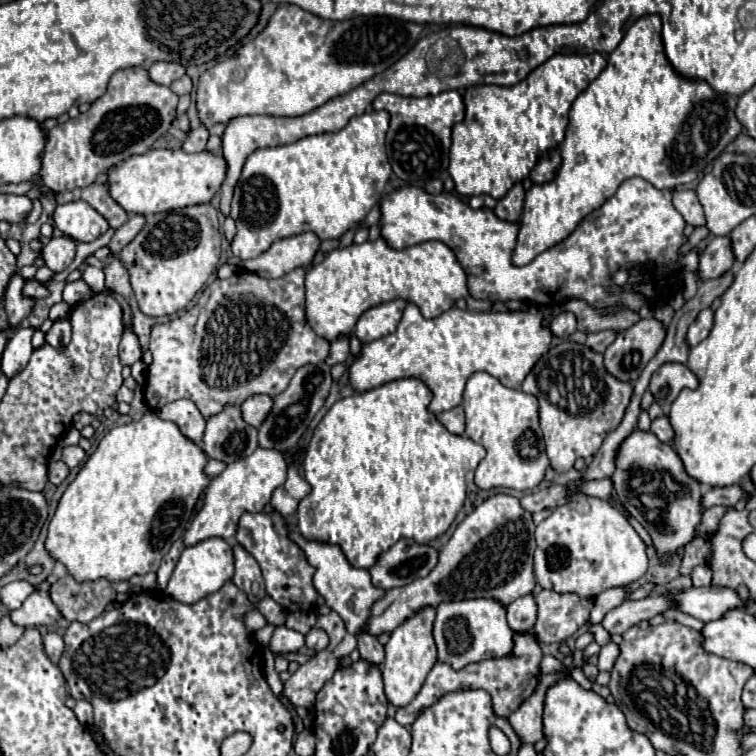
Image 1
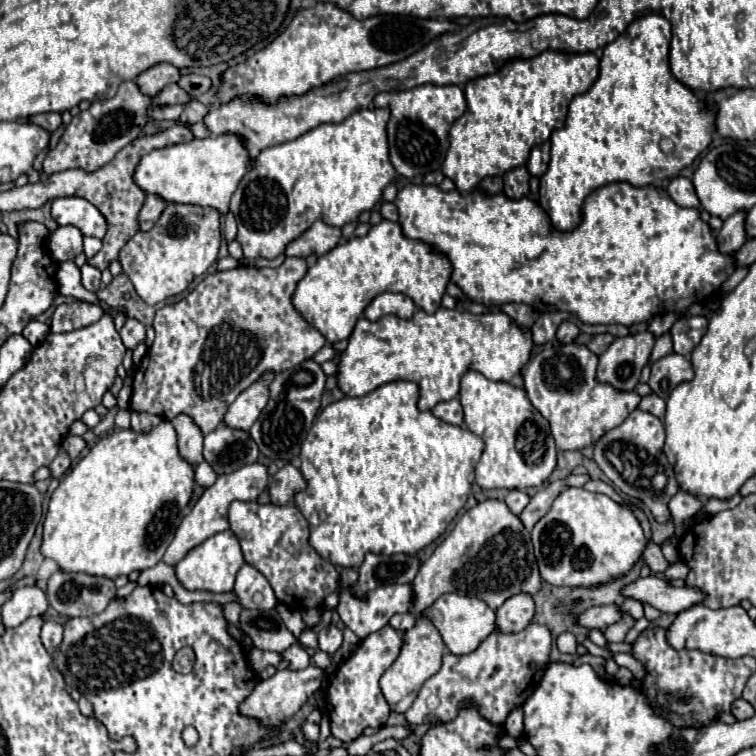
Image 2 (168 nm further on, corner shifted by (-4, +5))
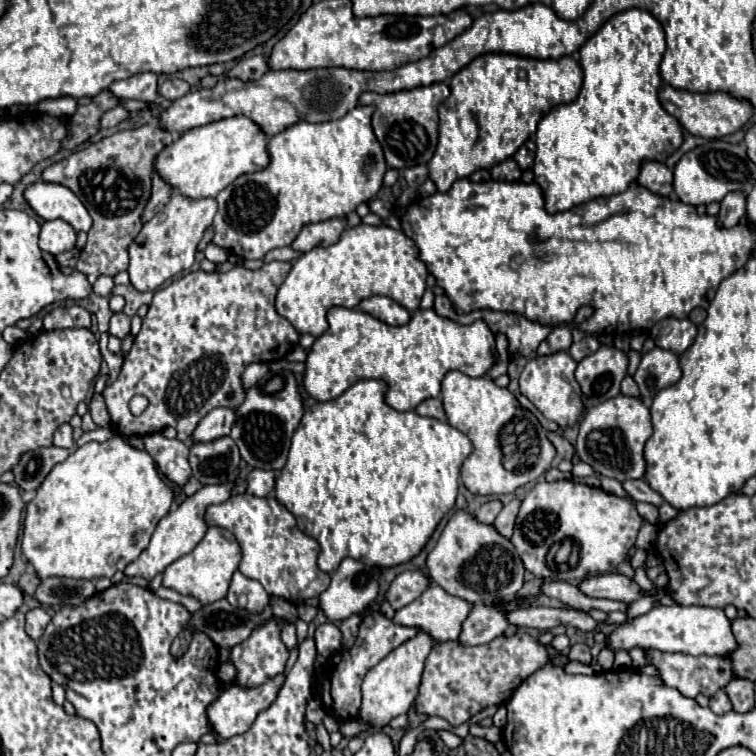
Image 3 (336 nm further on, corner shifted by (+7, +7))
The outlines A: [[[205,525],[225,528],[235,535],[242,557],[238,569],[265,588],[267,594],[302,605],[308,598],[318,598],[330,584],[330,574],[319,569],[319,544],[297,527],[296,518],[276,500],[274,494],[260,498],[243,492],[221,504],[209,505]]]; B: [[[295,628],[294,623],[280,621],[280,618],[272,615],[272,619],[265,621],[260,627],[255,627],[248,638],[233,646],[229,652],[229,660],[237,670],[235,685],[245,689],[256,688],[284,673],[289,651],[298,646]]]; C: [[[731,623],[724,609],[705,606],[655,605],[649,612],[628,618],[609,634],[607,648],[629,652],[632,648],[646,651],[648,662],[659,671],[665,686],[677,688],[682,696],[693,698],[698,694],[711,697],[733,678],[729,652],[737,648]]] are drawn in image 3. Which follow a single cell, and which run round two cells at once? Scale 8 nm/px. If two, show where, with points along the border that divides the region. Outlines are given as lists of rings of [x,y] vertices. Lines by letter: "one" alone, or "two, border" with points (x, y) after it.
A: one
B: two, border (281, 621), (280, 639), (289, 650)
C: two, border (645, 650), (656, 649), (658, 651), (688, 653), (690, 655), (724, 655), (727, 657)

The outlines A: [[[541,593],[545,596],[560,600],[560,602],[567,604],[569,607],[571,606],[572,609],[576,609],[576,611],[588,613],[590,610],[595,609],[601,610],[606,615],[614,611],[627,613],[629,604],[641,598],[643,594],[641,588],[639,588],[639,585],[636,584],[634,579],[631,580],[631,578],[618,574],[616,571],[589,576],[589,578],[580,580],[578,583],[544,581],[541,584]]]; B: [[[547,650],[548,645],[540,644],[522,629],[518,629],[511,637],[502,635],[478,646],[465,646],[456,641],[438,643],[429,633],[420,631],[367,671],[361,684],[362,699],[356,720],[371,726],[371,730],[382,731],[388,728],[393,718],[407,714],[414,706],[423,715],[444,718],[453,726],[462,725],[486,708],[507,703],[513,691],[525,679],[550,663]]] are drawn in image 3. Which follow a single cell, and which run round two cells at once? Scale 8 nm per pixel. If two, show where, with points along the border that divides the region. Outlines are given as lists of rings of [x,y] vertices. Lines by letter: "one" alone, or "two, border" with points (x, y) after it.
A: two, border (576, 583), (576, 587), (586, 595), (618, 599), (628, 604)
B: two, border (435, 642), (425, 658), (418, 692), (413, 702), (414, 705)

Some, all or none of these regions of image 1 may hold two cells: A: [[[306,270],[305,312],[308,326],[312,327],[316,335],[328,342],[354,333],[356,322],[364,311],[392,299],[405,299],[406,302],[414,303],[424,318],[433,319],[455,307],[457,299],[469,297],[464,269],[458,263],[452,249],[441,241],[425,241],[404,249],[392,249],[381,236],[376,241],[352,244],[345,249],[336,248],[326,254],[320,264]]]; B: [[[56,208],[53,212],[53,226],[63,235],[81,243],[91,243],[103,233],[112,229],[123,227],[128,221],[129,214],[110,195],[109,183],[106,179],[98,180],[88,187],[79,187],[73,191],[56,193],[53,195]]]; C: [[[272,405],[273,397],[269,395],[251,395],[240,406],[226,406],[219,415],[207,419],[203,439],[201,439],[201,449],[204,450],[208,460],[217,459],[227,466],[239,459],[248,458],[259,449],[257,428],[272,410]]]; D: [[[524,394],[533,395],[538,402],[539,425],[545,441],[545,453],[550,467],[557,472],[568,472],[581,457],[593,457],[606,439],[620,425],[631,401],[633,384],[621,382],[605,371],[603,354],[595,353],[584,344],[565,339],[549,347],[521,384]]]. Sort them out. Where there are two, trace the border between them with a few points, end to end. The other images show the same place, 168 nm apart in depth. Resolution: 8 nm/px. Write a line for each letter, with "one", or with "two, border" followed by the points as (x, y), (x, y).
A: one
B: two, border (57, 205), (72, 200), (83, 200), (109, 226)
C: two, border (239, 406), (241, 417), (249, 425), (257, 427)
D: one

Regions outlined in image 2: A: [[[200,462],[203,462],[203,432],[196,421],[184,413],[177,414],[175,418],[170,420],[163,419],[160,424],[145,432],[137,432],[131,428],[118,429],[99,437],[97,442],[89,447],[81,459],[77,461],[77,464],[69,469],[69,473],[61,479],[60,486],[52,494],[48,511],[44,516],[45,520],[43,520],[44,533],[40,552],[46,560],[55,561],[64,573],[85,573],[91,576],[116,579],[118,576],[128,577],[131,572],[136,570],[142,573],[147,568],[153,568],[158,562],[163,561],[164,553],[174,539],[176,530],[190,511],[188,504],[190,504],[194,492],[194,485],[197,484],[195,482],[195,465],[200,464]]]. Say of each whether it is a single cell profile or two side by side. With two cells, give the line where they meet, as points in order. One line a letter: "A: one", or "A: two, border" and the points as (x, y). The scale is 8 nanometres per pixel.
A: two, border (169, 420), (169, 423), (176, 432), (176, 443), (179, 452), (194, 465)

